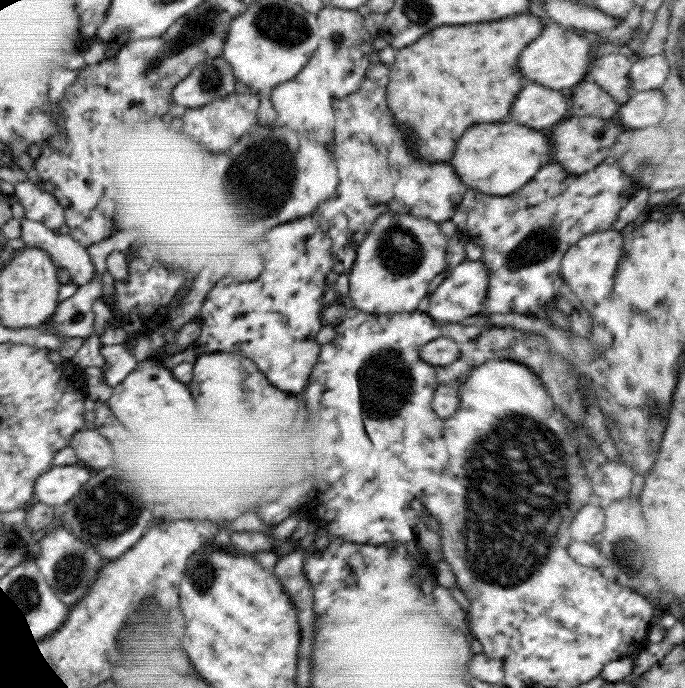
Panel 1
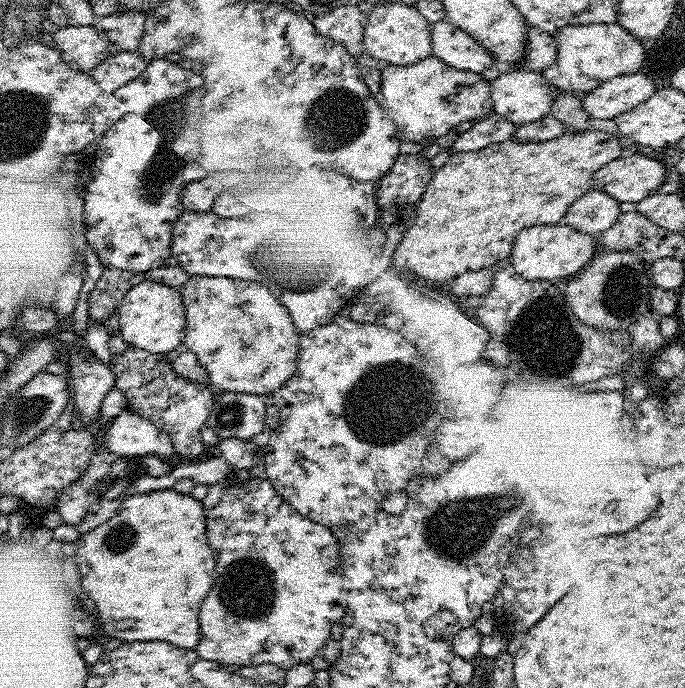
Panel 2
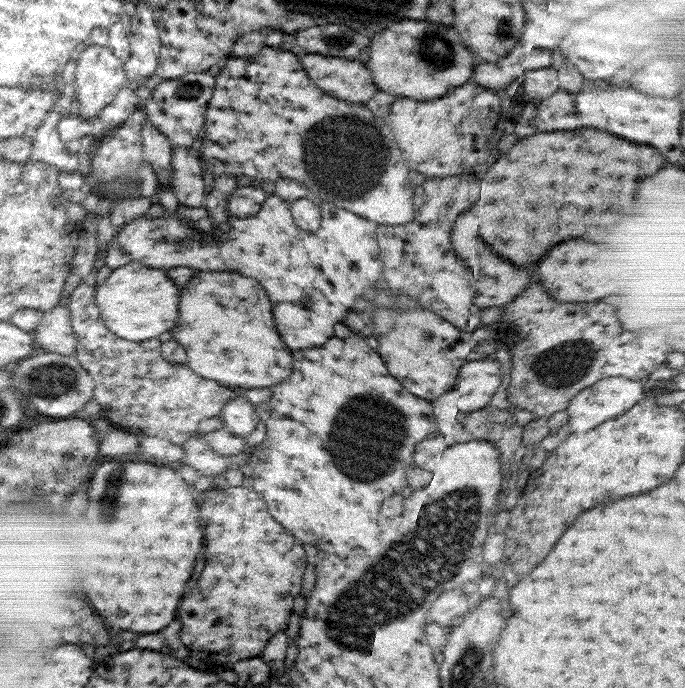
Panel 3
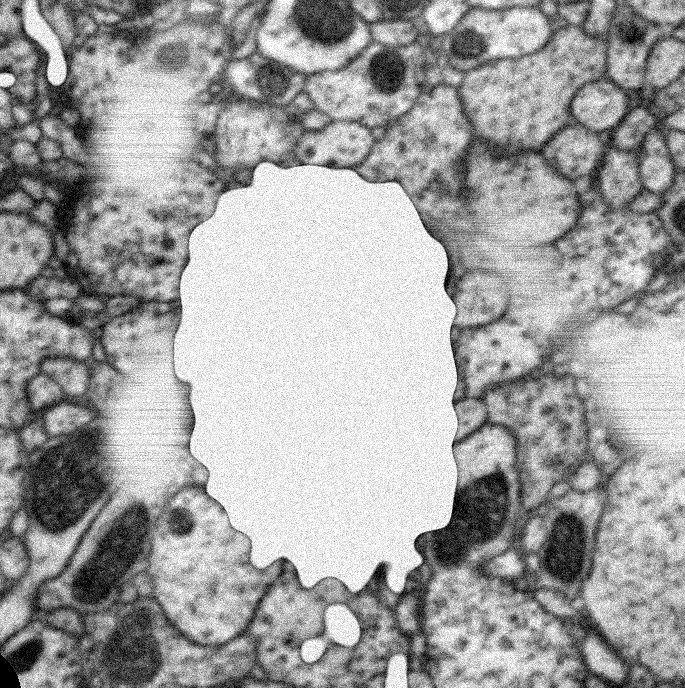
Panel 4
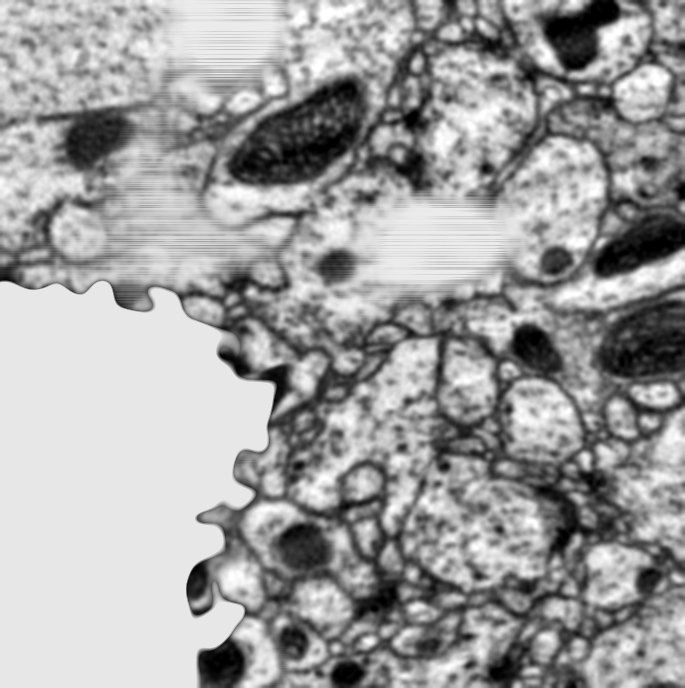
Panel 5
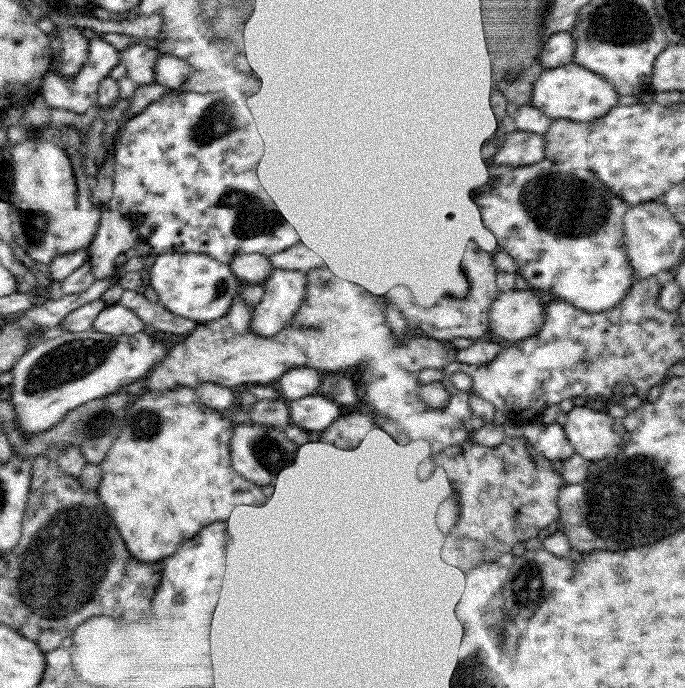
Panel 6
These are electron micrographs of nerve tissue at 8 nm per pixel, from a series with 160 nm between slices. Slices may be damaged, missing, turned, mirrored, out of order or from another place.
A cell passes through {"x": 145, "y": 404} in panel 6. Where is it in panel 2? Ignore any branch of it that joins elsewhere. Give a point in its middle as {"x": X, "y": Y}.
{"x": 149, "y": 564}

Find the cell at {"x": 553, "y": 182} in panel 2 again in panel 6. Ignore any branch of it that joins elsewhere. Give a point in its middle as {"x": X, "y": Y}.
{"x": 608, "y": 160}

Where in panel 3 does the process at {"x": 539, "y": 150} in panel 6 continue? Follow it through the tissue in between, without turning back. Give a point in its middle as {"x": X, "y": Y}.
{"x": 417, "y": 261}

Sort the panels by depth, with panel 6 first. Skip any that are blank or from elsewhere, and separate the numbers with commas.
6, 4, 5, 1, 3, 2

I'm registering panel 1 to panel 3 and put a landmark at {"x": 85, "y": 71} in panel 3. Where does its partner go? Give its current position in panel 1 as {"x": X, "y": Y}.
{"x": 4, "y": 265}

